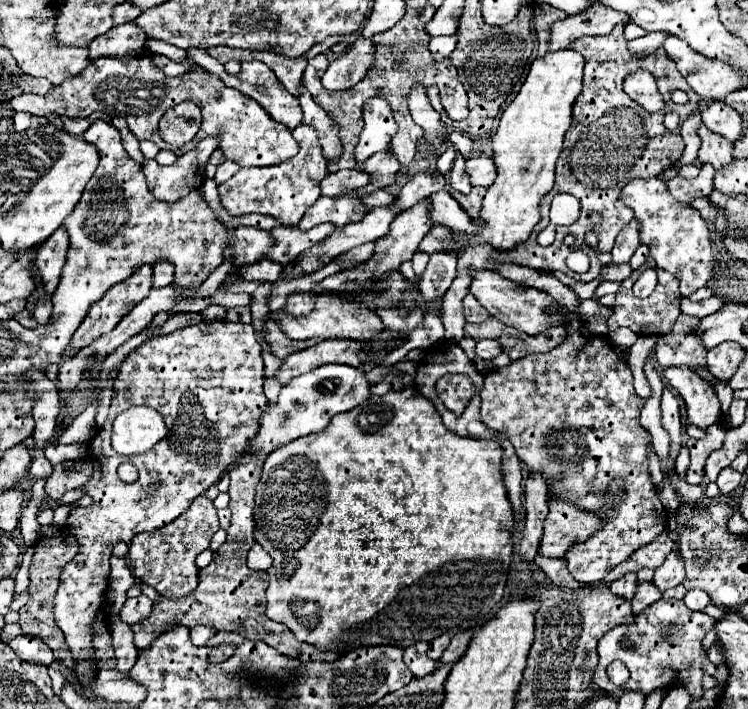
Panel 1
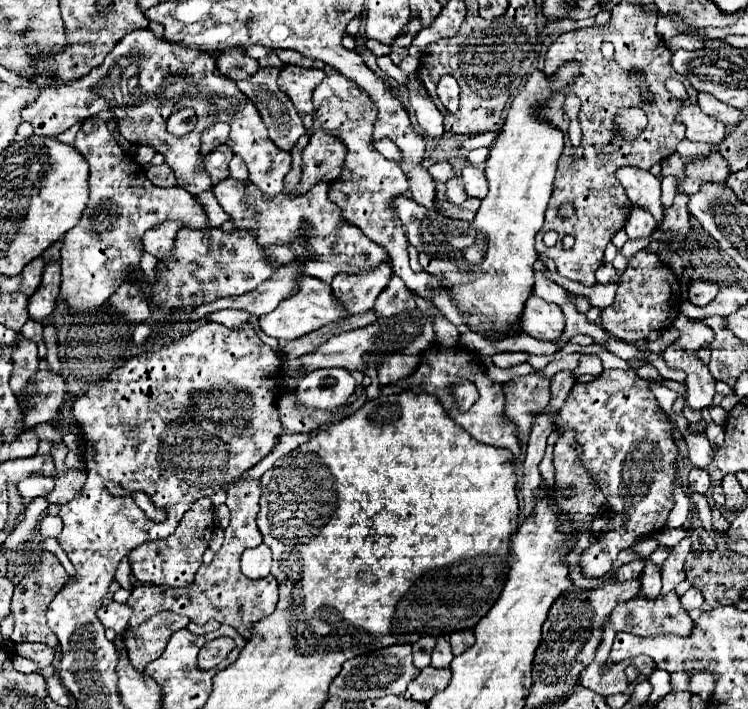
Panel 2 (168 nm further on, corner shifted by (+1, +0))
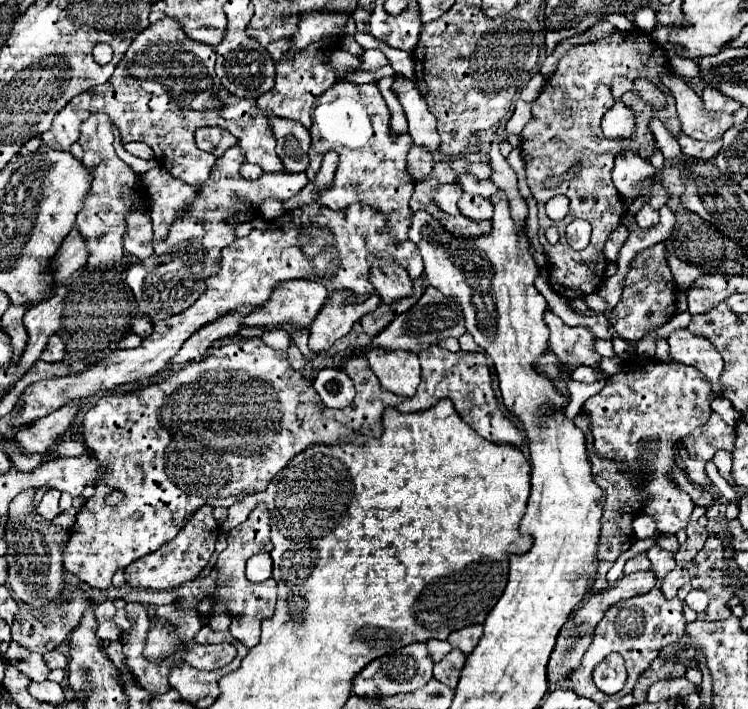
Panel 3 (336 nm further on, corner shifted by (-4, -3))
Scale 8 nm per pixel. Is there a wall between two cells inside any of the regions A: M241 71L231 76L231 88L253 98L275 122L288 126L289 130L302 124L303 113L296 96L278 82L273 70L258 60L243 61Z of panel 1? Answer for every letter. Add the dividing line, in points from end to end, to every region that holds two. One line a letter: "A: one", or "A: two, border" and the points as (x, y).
A: one

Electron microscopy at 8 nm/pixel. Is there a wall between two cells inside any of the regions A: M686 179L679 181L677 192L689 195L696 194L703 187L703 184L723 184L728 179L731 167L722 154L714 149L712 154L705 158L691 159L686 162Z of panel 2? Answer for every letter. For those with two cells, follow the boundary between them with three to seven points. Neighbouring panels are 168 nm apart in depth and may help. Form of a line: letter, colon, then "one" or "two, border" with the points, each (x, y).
A: one

